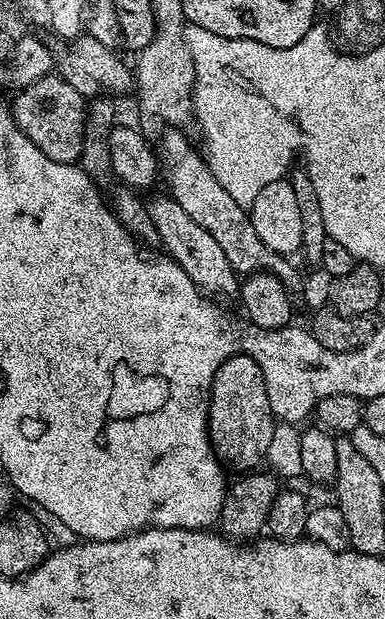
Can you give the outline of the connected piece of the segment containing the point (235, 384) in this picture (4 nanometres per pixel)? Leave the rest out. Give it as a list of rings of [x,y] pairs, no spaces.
[[[232,356],[221,365],[212,382],[212,394],[208,396],[208,437],[212,440],[213,448],[225,464],[233,463],[236,467],[252,469],[256,462],[263,460],[270,447],[274,426],[274,416],[270,403],[267,401],[266,383],[262,370],[249,356]]]

